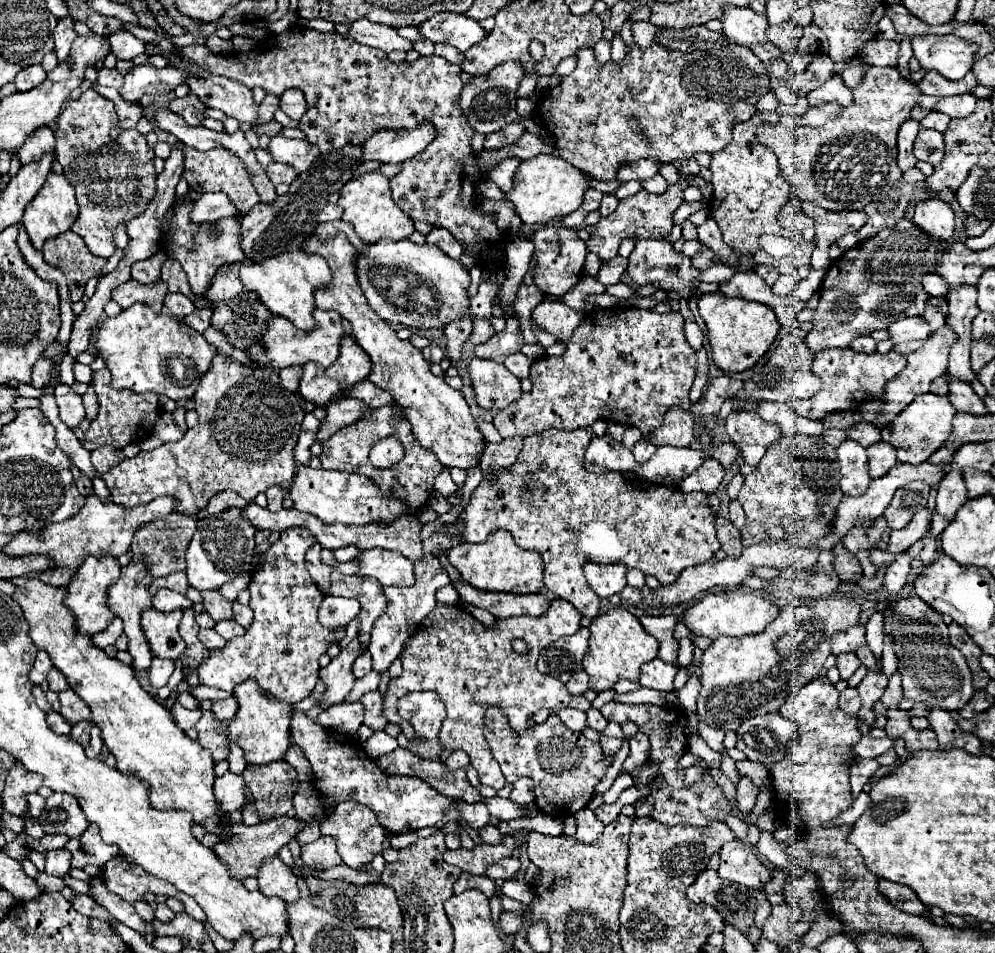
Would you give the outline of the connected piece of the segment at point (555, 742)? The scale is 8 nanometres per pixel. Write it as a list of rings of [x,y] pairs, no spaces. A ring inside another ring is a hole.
[[[496,705],[488,707],[484,717],[484,737],[492,749],[494,759],[500,763],[502,773],[508,783],[526,775],[534,781],[536,807],[552,817],[570,817],[584,809],[594,797],[596,783],[604,777],[610,759],[602,759],[600,743],[588,741],[582,733],[574,733],[556,717],[550,715],[544,723],[516,733],[508,717],[500,713]]]

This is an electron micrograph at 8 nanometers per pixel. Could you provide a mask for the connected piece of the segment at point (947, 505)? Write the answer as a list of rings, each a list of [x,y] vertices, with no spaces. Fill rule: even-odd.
[[[950,471],[938,485],[936,497],[936,513],[952,519],[956,511],[966,503],[966,485],[960,471]]]

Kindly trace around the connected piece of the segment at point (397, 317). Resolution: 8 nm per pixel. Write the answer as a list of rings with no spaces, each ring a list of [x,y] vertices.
[[[382,239],[380,243],[366,245],[364,251],[356,251],[354,265],[368,305],[386,323],[424,331],[470,315],[470,273],[460,261],[450,259],[436,245],[416,245],[410,239]]]

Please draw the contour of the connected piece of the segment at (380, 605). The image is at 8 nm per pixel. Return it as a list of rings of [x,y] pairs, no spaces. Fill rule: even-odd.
[[[336,569],[332,571],[330,579],[332,579],[330,595],[354,597],[360,601],[360,613],[358,613],[360,627],[356,637],[360,641],[362,651],[366,651],[372,625],[386,611],[386,599],[384,599],[384,593],[380,591],[380,583],[364,577],[346,577]]]

